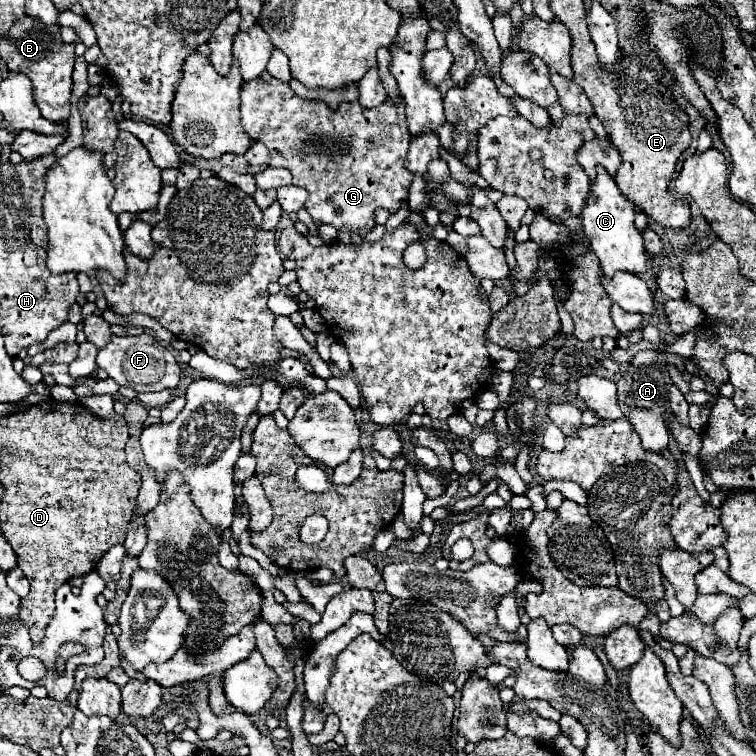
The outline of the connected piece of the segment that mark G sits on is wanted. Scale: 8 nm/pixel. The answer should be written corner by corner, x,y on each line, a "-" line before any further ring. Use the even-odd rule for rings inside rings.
256,79
256,81
248,81
242,85
242,105
240,105
240,117
242,117
242,125
244,125
244,131
254,139
254,141
260,141
268,147
270,151
270,165
272,167
286,167
290,173
292,173
292,185
298,185
298,187
304,187
310,195
310,199
306,199
306,211
310,213
310,217
318,223
318,225
334,225
336,229
342,229
344,225
348,227
348,231
352,235
360,235
360,231
370,231
376,223
374,223
374,211
378,207
386,207
390,213
394,213
394,209
398,209
400,201
402,199
408,199
408,189
410,189
410,183
412,183
412,173
404,167
404,159
406,159
406,153
408,153
408,143
410,143
410,135
408,135
408,129
406,129
406,115
404,115
404,105
398,103
394,105
394,101
386,101
382,103
380,107
376,109
366,109
362,107
358,101
354,103
342,103
338,105
338,109
330,109
326,103
322,101
306,101
306,99
300,99
288,83
280,81
280,79
272,79
272,81
262,81
262,79
-
340,141
346,143
346,147
342,149
340,147

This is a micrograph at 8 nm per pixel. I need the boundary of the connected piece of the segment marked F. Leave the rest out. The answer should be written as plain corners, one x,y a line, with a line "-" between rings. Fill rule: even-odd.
148,333
138,337
112,337
110,343
96,357
98,369
106,371
118,385
128,385
142,391
160,391
162,387
174,389
178,385
178,361
176,357
162,357
162,345

